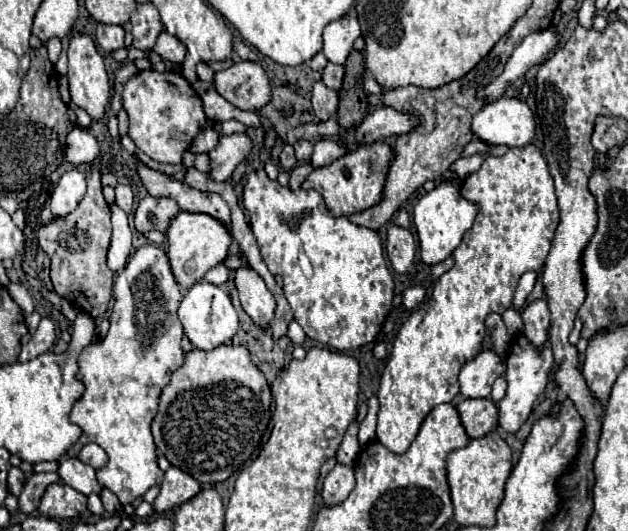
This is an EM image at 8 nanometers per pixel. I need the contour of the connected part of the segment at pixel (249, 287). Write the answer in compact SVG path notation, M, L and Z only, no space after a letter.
M238 268L234 274L234 282L240 292L240 302L250 318L260 326L268 326L274 318L276 302L258 272L252 268Z

